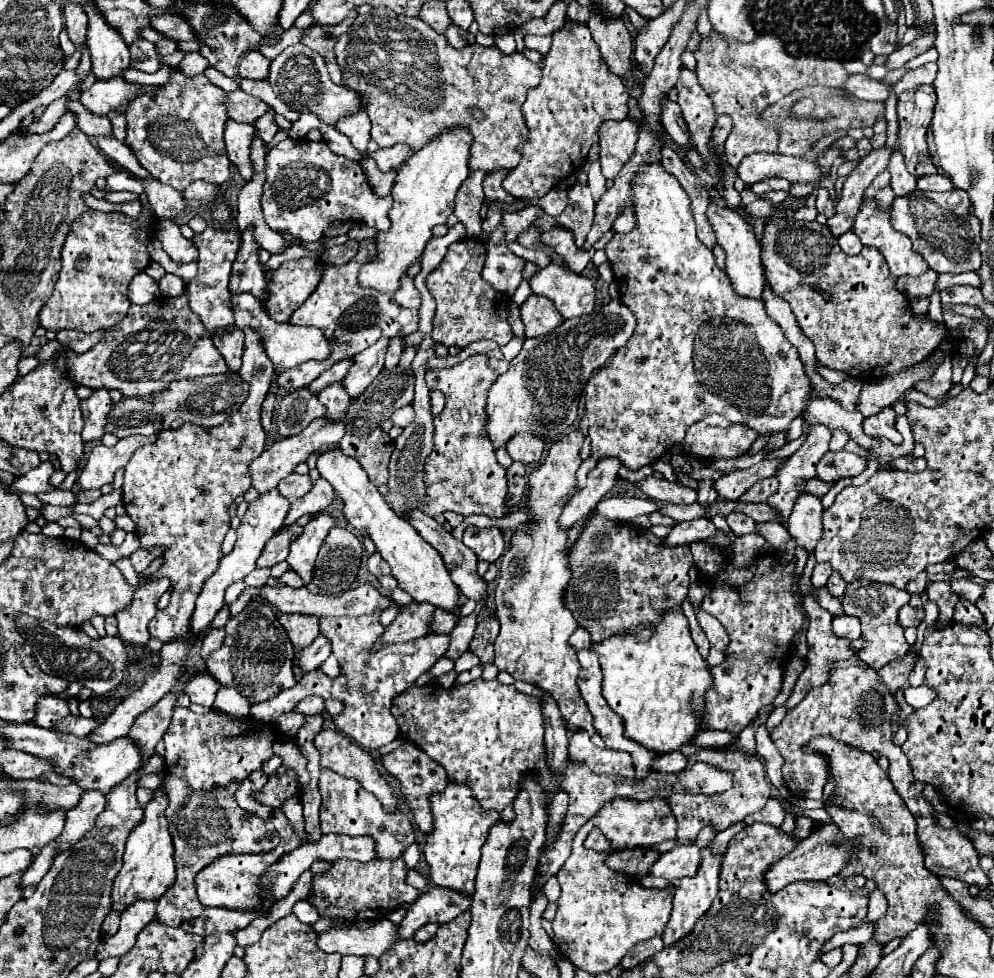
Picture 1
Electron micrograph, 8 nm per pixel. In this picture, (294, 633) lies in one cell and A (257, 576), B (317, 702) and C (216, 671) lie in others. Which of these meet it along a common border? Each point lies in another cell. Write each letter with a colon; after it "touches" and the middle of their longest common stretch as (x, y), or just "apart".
A: apart
B: apart
C: touches (286, 632)

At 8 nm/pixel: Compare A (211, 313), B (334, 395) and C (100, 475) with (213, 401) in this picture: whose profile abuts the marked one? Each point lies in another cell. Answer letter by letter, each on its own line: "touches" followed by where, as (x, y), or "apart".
A: apart
B: apart
C: touches (140, 434)

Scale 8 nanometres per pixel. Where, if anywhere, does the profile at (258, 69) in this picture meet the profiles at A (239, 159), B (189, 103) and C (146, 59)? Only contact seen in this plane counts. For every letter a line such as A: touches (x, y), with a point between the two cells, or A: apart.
A: apart
B: apart
C: apart

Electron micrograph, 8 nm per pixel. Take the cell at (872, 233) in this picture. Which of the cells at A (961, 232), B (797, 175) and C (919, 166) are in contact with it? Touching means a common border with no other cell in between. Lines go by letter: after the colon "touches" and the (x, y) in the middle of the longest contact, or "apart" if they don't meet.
A: touches (908, 237)
B: apart
C: apart

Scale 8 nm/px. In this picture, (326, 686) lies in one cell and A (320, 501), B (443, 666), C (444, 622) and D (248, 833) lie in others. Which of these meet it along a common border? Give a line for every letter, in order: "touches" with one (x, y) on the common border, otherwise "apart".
A: apart
B: touches (434, 663)
C: touches (439, 633)
D: touches (261, 720)

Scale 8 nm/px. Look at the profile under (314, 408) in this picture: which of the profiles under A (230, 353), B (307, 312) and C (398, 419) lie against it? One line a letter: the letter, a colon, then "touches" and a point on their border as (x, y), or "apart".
A: apart
B: touches (297, 387)
C: apart

